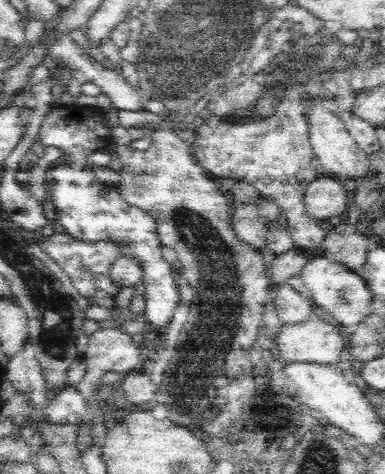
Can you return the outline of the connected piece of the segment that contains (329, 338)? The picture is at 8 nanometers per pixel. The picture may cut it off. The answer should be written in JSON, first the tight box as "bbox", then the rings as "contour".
{"bbox":[273,320,348,365],"contour":[[[305,320],[296,324],[282,323],[273,340],[280,350],[280,356],[288,362],[336,365],[344,348],[348,347],[347,334],[341,328],[334,328],[330,320]]]}

